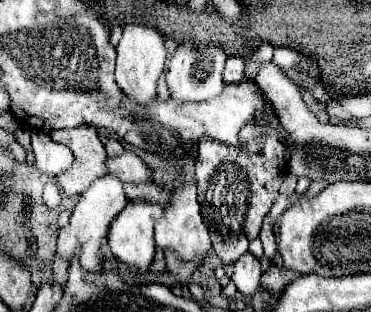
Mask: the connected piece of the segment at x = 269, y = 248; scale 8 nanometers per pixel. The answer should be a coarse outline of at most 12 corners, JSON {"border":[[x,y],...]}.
{"border":[[264,220],[260,238],[264,254],[272,260],[278,242],[274,222]]}

